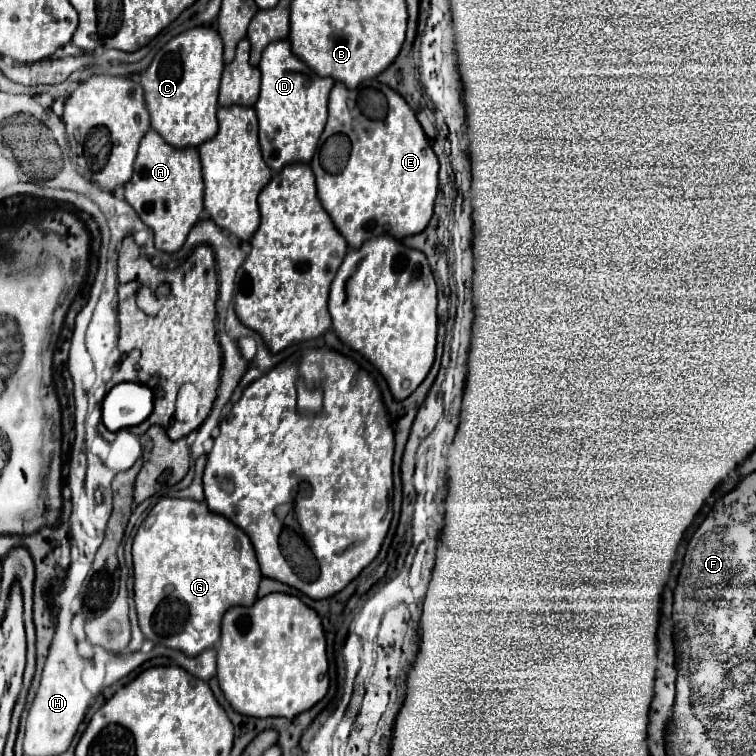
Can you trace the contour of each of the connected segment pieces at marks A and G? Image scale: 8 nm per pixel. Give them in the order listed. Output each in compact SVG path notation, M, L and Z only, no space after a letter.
M154 129L142 137L134 175L124 185L126 201L136 209L140 219L154 231L154 243L160 251L178 251L204 209L204 181L200 155L196 147L172 147Z
M160 499L134 537L132 557L142 633L156 645L180 649L190 657L218 643L222 615L234 605L250 607L262 579L250 537L194 499Z

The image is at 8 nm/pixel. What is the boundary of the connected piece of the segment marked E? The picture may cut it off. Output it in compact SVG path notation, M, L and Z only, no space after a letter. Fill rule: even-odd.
M336 83L332 87L330 103L328 103L328 123L322 133L322 145L318 149L322 165L314 167L318 181L316 185L320 191L318 197L350 247L360 247L360 243L384 233L396 239L404 239L406 235L420 233L432 217L432 207L438 193L438 159L432 151L430 139L426 137L422 125L416 119L416 113L398 91L390 89L384 83L382 83L382 91L388 97L388 117L384 121L370 121L360 113L358 107L350 109L350 91L346 91L342 83ZM344 137L350 139L350 145L330 145L332 143L330 139L344 139Z

